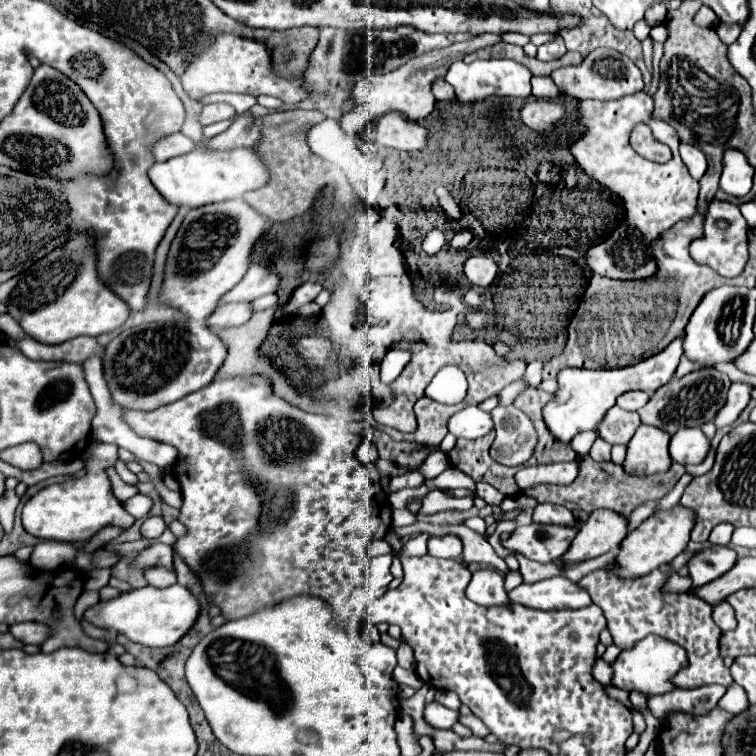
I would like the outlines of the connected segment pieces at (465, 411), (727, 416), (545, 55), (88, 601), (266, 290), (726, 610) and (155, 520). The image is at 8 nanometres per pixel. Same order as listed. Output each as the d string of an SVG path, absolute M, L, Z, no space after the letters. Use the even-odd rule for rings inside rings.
M466 406L450 418L448 430L458 438L476 440L492 432L494 422L492 422L490 412L484 412L480 406Z
M732 382L730 386L730 392L728 392L728 400L724 404L724 408L716 414L714 418L714 424L718 428L722 426L730 426L738 416L740 412L748 406L750 402L750 392L754 390L754 386L746 384L746 382Z
M556 36L552 42L540 46L540 60L556 60L566 54L566 46L560 36Z
M83 591L74 606L74 616L81 620L84 612L90 607L99 602L98 591Z
M250 264L244 280L228 294L230 300L248 300L248 294L252 292L252 300L276 292L280 280L278 276L274 276L274 272L270 272L270 268L266 268L266 264Z
M720 602L714 606L714 622L722 632L734 630L736 628L736 618L734 618L734 608L728 602Z
M160 516L146 518L146 520L144 520L144 524L142 524L142 528L140 528L142 536L144 536L144 538L150 538L150 540L158 538L164 530L166 530L166 524L164 524L164 520L162 520Z

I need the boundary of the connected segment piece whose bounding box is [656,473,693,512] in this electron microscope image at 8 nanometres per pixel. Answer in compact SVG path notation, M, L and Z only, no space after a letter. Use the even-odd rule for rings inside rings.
M685 473L677 482L676 486L674 486L674 488L664 498L661 499L660 503L656 507L656 512L658 510L669 510L678 504L684 492L684 488L686 488L692 479L692 476Z

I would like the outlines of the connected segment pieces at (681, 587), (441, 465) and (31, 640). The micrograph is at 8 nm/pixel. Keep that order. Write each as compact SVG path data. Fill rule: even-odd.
M672 574L672 576L668 578L668 584L676 586L676 592L688 592L688 590L692 588L690 576L676 576L676 574Z
M434 452L432 456L428 456L428 460L418 468L422 472L424 478L434 478L438 476L442 470L446 470L450 466L448 458L442 452Z
M22 622L22 624L12 624L10 634L16 640L20 640L22 644L38 644L40 646L42 640L46 640L46 636L48 636L48 628L38 622Z

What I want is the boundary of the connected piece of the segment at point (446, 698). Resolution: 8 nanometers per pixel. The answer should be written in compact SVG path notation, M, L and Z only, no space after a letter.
M437 690L434 699L435 701L446 706L447 708L450 708L456 711L458 711L461 706L461 702L457 694L452 691Z

